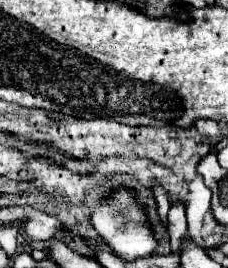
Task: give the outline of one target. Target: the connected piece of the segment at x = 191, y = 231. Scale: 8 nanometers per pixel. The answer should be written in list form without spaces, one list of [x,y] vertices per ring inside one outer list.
[[[197,175],[191,183],[189,183],[189,201],[187,201],[187,228],[188,234],[201,243],[201,221],[205,217],[205,213],[209,211],[209,201],[211,201],[211,191],[203,185],[201,175]]]

